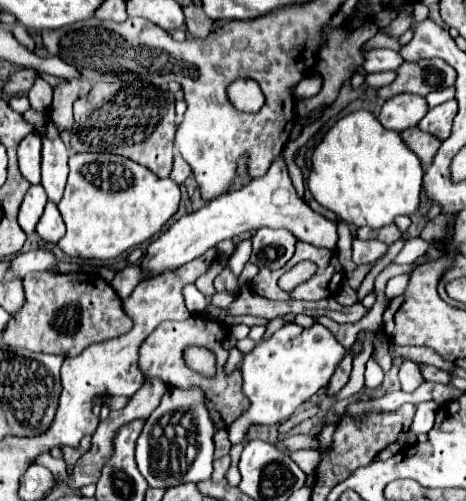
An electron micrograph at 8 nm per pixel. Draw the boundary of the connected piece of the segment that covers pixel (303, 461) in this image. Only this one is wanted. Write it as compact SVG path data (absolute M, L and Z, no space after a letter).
M305 449L305 451L289 451L289 457L293 461L297 461L297 465L305 471L305 473L313 473L317 469L317 465L321 463L321 453L313 451L313 449Z

